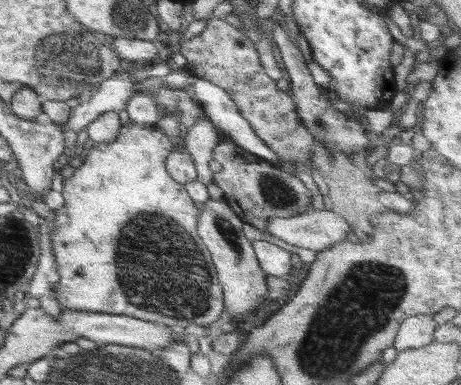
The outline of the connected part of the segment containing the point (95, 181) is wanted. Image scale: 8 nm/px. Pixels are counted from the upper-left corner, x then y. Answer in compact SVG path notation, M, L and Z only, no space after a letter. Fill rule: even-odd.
M129 120L126 124L121 125L114 142L90 144L89 147L91 151L89 158L86 158L84 163L74 172L72 178L64 181L61 192L64 197L64 206L51 210L54 214L54 219L50 225L52 227L51 239L57 271L60 276L60 281L54 286L56 300L64 309L126 315L177 330L183 330L191 324L203 327L216 324L225 310L225 304L223 290L220 287L211 254L197 233L198 218L200 218L202 210L196 208L195 201L188 196L185 186L176 183L165 168L168 155L179 148L179 145L156 125L142 126Z

